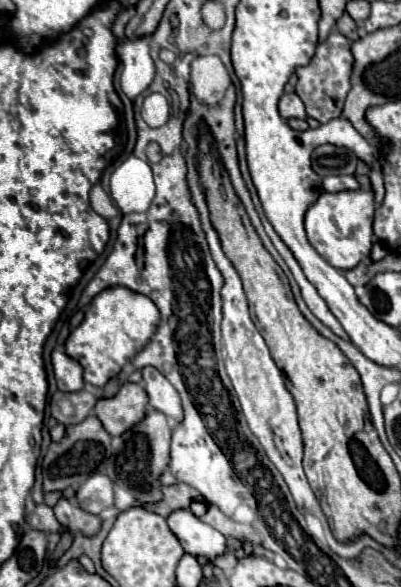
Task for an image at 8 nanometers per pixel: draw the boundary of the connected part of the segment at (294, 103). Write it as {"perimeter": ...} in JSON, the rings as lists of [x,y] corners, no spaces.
{"perimeter":[[[296,92],[284,94],[280,98],[280,102],[278,102],[278,108],[280,108],[282,118],[306,118],[304,104],[302,104],[302,100],[300,100],[300,96]]]}

